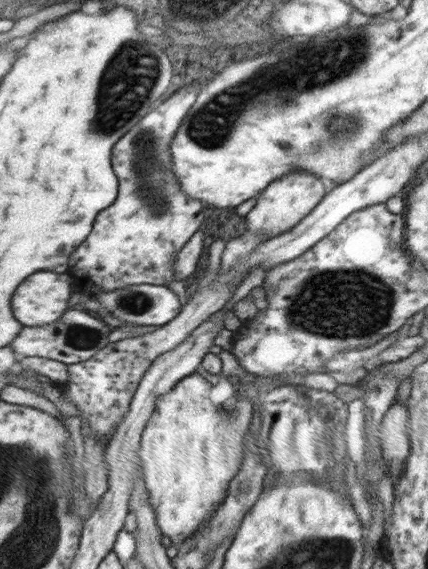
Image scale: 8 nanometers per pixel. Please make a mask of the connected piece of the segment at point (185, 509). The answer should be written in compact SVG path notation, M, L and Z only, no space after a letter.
M201 374L181 379L175 388L155 402L139 449L143 481L157 527L176 545L190 538L217 506L223 504L231 480L245 460L243 444L253 419L254 405L247 399L245 409L235 413L219 411L211 399L211 383Z

